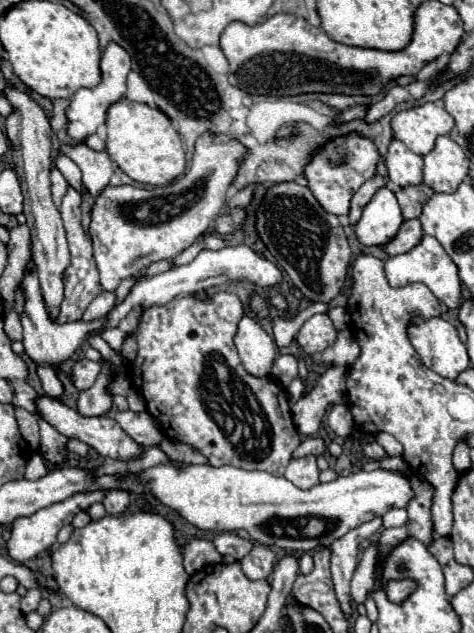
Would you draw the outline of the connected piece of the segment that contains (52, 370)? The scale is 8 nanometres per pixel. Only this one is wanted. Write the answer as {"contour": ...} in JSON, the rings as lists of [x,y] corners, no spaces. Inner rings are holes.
{"contour":[[[33,262],[29,264],[29,270],[27,270],[21,286],[25,288],[25,298],[27,298],[25,312],[21,316],[23,346],[25,346],[27,356],[37,366],[37,374],[39,374],[39,380],[41,380],[41,386],[43,386],[45,394],[53,400],[59,400],[63,396],[63,390],[65,390],[63,382],[59,380],[59,366],[71,358],[71,354],[81,346],[81,342],[87,338],[89,332],[100,329],[107,322],[107,316],[101,316],[99,320],[93,320],[93,322],[79,320],[79,322],[73,322],[73,324],[53,324],[53,320],[47,316],[47,308],[45,308],[45,302],[43,302],[43,296],[41,296],[37,270],[35,270]]]}

